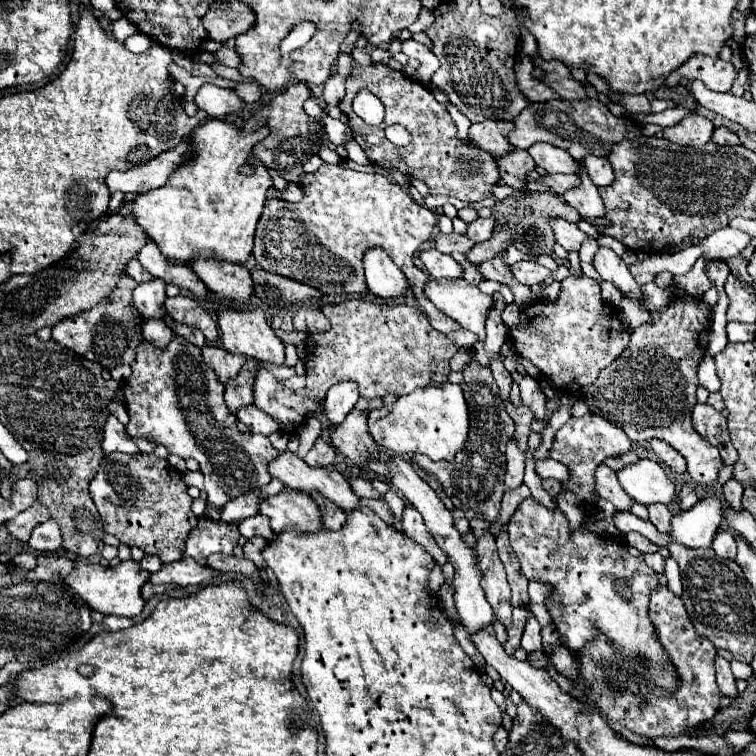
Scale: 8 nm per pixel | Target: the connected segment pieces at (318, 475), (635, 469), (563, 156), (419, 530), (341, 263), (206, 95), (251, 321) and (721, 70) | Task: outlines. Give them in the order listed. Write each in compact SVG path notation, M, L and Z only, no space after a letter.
M290 451L280 453L280 457L270 463L270 475L280 479L288 489L294 491L318 491L322 497L326 497L346 513L360 509L360 497L354 495L344 475L334 469L310 467Z
M640 459L638 463L618 471L618 481L622 489L636 503L642 505L652 505L652 503L670 505L676 497L676 489L670 477L656 461L650 459Z
M546 143L532 145L528 153L536 161L536 165L546 169L548 173L578 173L582 167L582 163L572 159L566 151L560 151L558 147L552 147Z
M406 505L406 509L404 509L400 533L404 533L406 537L410 537L418 545L422 545L438 565L446 563L446 555L440 551L440 547L436 547L436 543L432 543L432 539L428 539L428 531L424 531L424 521L420 519L420 513L412 505Z
M322 163L314 173L300 177L304 197L298 203L282 199L266 199L260 215L254 257L268 271L300 283L306 283L324 295L366 295L366 279L362 259L368 249L380 247L402 269L416 297L418 309L428 317L430 325L440 333L460 329L460 325L432 305L424 295L428 275L412 263L414 253L426 243L436 227L436 215L418 205L400 185L380 173L360 173L342 165Z
M204 83L204 87L200 87L200 93L196 93L196 105L210 117L222 119L226 115L240 113L244 101L232 89L222 89L212 83Z
M224 309L218 313L218 327L220 327L220 341L228 353L240 353L254 361L284 365L284 343L276 335L276 331L266 323L266 317L260 309L254 311L234 311Z
M694 55L674 73L676 77L670 79L670 83L664 81L666 87L676 87L680 83L680 77L686 77L690 81L694 79L702 81L712 91L730 91L738 77L738 71L734 69L732 63L726 63L722 59L708 59L704 55Z

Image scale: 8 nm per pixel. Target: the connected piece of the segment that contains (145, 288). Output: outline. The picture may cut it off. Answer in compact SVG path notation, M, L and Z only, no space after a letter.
M154 279L148 283L140 283L134 289L134 307L146 319L164 319L164 299L166 299L166 283L162 279Z

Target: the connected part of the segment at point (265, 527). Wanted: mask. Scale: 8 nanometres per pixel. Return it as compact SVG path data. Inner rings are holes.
M254 515L254 517L248 517L248 519L240 521L238 529L240 529L242 537L246 537L246 539L252 539L256 535L260 535L260 537L264 537L268 541L274 539L272 529L270 529L270 519L264 517L264 515Z

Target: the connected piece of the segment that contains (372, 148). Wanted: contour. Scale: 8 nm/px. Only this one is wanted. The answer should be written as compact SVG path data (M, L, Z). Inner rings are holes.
M354 63L354 71L346 79L346 97L338 107L348 117L346 125L350 127L354 141L364 149L372 165L384 171L398 169L404 175L424 181L430 189L430 195L448 195L464 203L476 203L490 197L492 187L500 181L500 169L496 159L474 143L462 143L456 137L456 125L452 123L448 111L434 99L432 91L428 91L428 87L410 79L402 71L394 71L382 63L368 67L360 67ZM358 89L370 89L386 107L384 121L378 127L366 125L352 111L352 99ZM388 125L402 125L412 135L412 141L404 147L392 145L384 137L384 129Z

